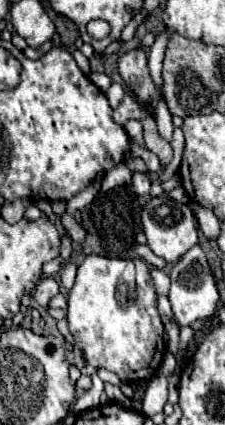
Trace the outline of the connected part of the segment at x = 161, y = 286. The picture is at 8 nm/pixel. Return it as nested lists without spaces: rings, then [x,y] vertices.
[[[152,268],[150,275],[152,280],[154,280],[156,292],[158,294],[168,294],[168,290],[170,290],[170,278],[168,278],[168,274],[162,272],[162,270],[158,270],[158,268]]]

